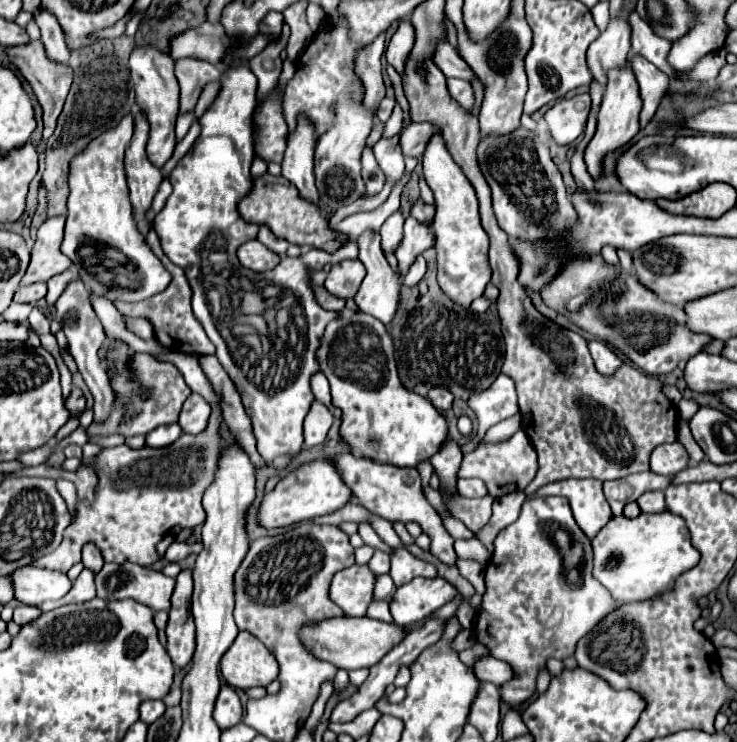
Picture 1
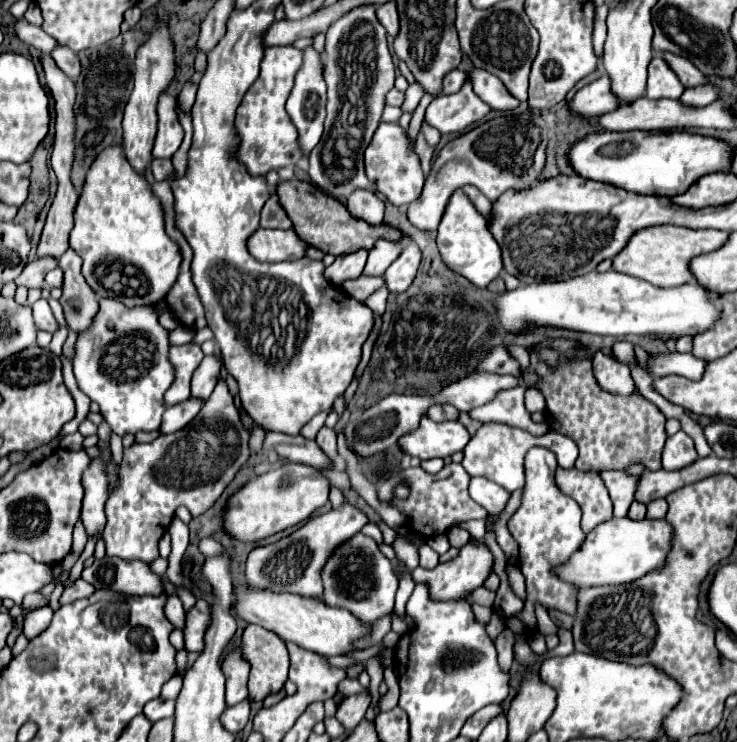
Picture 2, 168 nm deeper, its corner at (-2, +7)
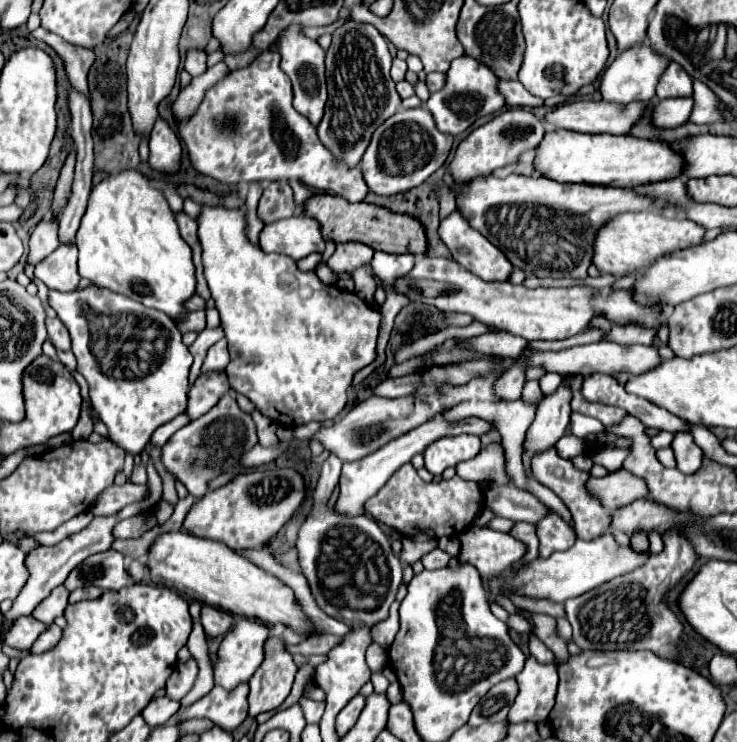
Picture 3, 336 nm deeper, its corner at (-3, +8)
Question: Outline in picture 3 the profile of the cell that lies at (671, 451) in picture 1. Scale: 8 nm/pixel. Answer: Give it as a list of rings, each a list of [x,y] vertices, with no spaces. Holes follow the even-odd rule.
[[[675,435],[673,451],[675,451],[675,459],[677,459],[677,469],[681,473],[691,475],[701,467],[703,451],[701,451],[701,447],[695,445],[691,435]]]

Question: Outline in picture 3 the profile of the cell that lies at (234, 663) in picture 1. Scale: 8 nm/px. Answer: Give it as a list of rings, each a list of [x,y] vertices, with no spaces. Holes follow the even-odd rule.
[[[273,635],[265,645],[265,661],[249,681],[249,717],[277,709],[291,691],[297,665],[285,651],[281,637]]]

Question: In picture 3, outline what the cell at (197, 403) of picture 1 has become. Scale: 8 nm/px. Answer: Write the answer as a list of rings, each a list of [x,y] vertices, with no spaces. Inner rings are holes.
[[[227,339],[217,341],[209,353],[207,359],[203,363],[201,371],[223,371],[229,365],[229,351],[227,351]]]

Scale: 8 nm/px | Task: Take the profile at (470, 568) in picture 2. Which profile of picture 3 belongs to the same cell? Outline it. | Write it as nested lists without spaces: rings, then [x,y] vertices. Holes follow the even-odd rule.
[[[469,527],[461,537],[461,559],[473,563],[481,579],[509,571],[527,553],[527,545],[509,533]]]

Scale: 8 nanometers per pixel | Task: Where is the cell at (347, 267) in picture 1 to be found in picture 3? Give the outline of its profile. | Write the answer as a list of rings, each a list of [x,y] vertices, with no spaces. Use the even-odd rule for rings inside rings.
[[[347,241],[347,243],[337,243],[335,253],[329,257],[327,265],[337,273],[351,273],[351,271],[367,265],[371,257],[373,257],[371,247],[367,247],[365,243]]]

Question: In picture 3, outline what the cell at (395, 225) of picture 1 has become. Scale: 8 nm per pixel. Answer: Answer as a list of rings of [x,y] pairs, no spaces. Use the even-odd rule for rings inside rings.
[[[369,265],[357,269],[353,273],[353,281],[355,281],[355,295],[359,299],[365,299],[365,303],[373,305],[373,293],[377,287],[373,287],[373,271]]]

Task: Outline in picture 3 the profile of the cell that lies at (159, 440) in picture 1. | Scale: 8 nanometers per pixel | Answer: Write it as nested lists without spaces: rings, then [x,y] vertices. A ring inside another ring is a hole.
[[[225,371],[201,373],[189,391],[189,407],[185,413],[191,419],[205,415],[211,407],[215,407],[219,403],[219,399],[229,389],[231,389],[231,385],[229,385],[229,377]]]

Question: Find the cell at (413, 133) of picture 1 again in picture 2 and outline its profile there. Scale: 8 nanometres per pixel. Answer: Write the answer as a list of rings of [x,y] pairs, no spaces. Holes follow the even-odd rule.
[[[466,82],[464,88],[456,94],[438,96],[426,108],[426,124],[436,128],[440,134],[462,132],[482,116],[490,112],[488,104],[484,104]]]

